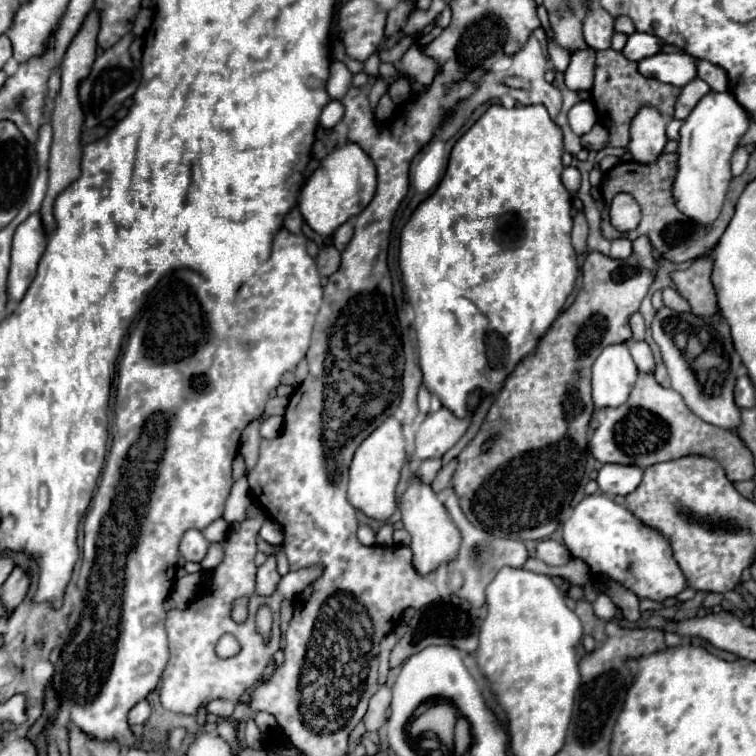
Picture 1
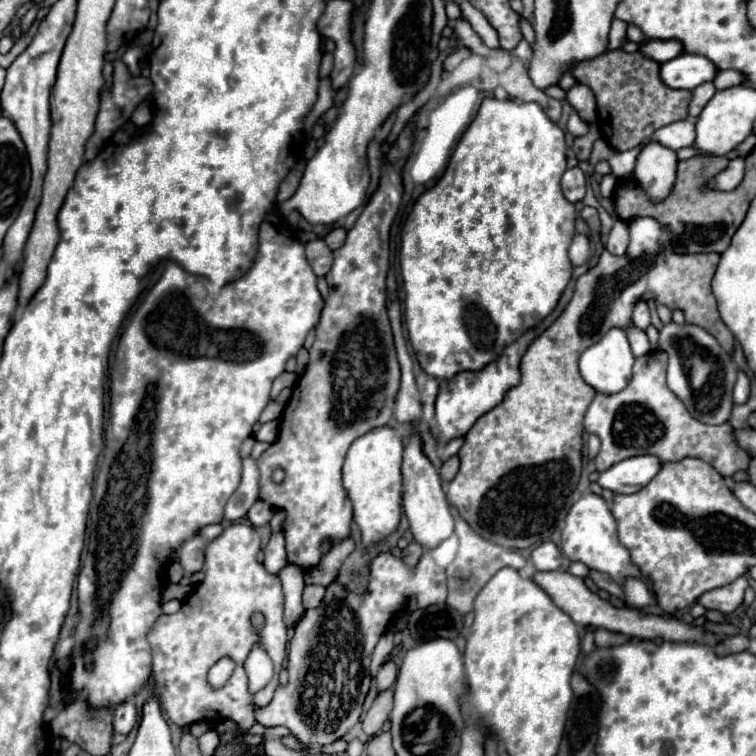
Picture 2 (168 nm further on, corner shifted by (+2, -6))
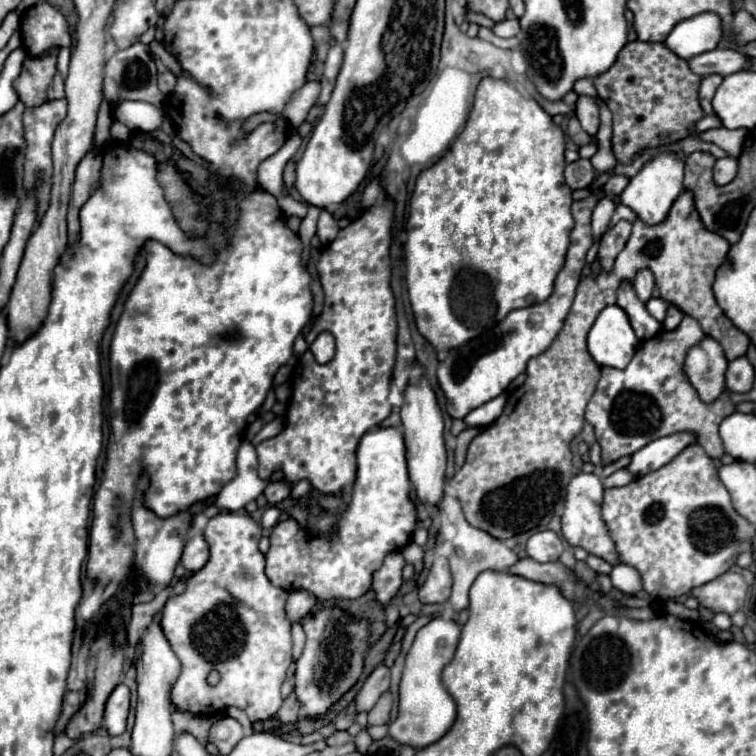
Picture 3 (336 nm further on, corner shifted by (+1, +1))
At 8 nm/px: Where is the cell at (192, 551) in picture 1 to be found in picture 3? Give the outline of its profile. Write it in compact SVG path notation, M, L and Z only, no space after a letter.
M192 534L188 538L188 542L184 544L184 552L182 552L182 566L188 572L198 572L208 560L208 544L204 540L202 534Z

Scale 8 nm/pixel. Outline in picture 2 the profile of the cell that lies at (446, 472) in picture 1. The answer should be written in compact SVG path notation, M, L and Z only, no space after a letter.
M453 455L451 459L447 459L445 463L443 463L443 479L447 479L447 481L451 481L455 475L457 475L457 471L459 471L459 465L461 465L461 461L459 461L459 457L457 455Z

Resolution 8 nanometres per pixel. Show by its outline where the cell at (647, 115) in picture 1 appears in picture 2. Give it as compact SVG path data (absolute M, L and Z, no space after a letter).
M647 143L639 153L635 179L653 203L661 203L661 199L665 199L665 195L673 189L677 179L677 163L677 153L659 143Z

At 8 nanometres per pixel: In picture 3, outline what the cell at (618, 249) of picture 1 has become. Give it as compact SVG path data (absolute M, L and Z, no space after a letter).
M618 222L614 228L608 228L608 232L602 236L598 256L600 256L600 262L604 268L610 268L616 254L624 248L624 244L630 236L630 228L632 228L630 222Z

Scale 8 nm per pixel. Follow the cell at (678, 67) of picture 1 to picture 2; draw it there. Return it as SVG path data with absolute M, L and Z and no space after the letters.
M683 53L661 65L661 79L665 85L673 89L695 89L701 83L713 81L717 75L717 67L703 55Z

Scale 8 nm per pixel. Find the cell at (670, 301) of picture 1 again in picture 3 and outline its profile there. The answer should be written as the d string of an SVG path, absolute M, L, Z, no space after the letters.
M684 316L676 330L662 330L658 336L642 342L624 370L602 368L602 378L586 408L586 420L594 426L604 464L612 464L622 456L634 454L648 442L676 432L692 432L696 444L700 444L710 458L720 460L724 456L718 426L726 416L736 412L736 406L728 392L714 404L702 404L682 372L686 348L698 344L702 336L700 324L694 318Z

